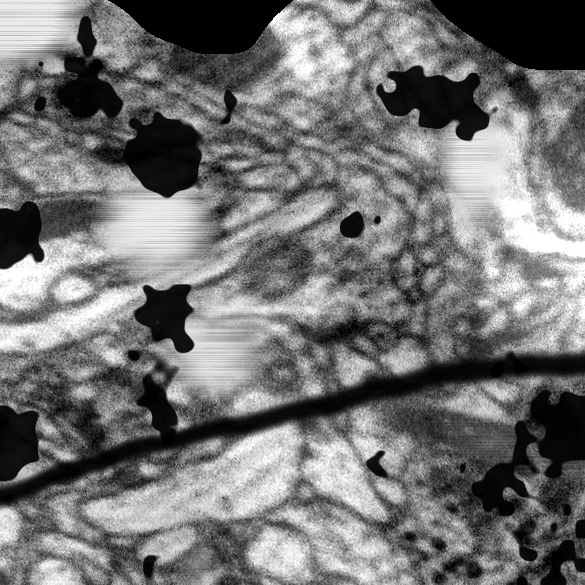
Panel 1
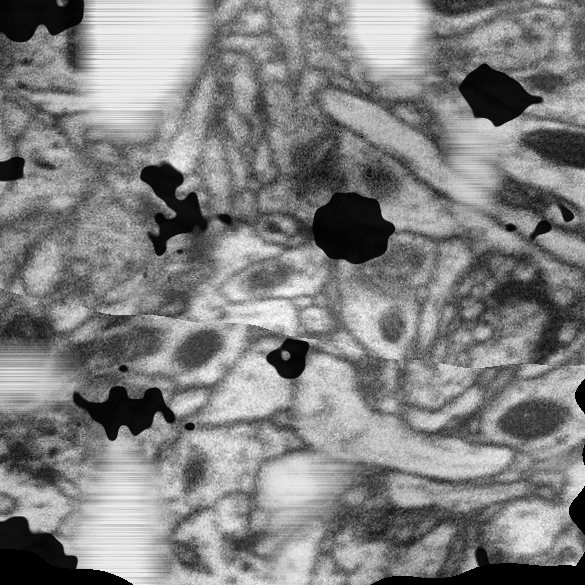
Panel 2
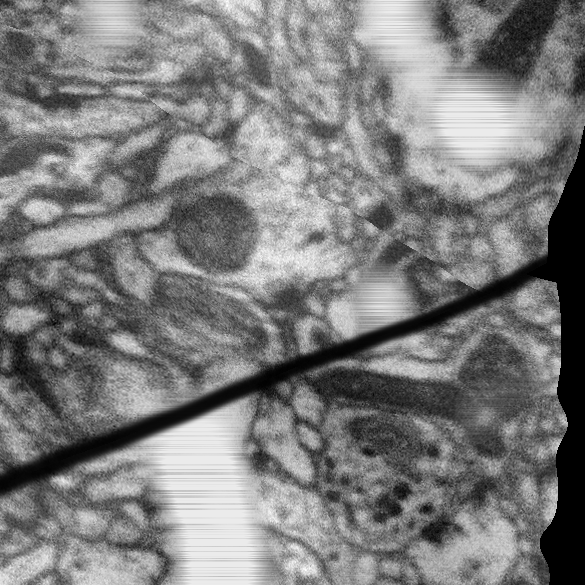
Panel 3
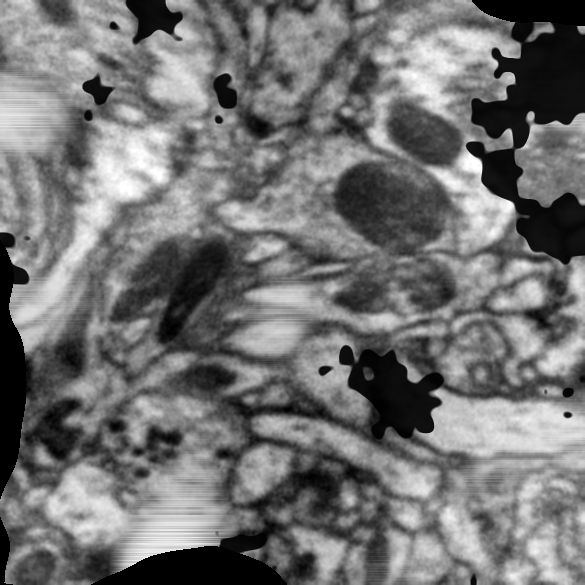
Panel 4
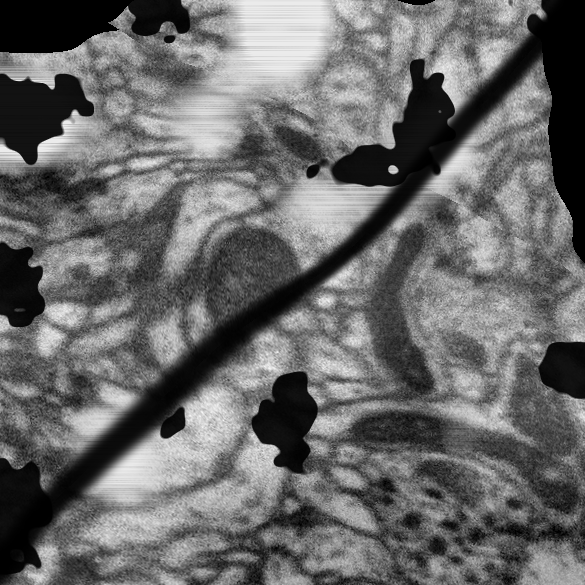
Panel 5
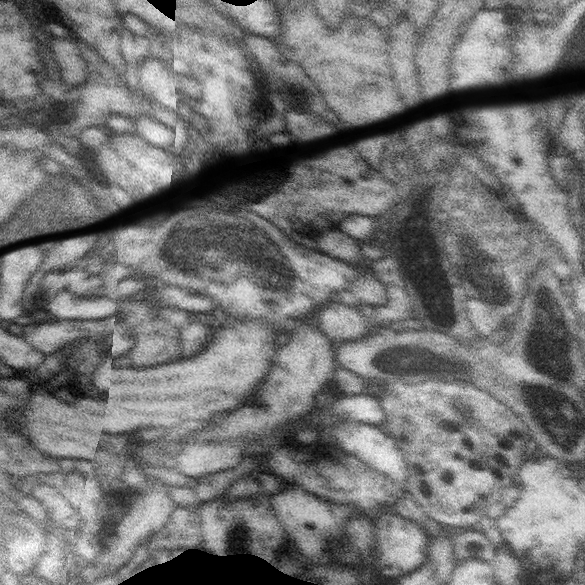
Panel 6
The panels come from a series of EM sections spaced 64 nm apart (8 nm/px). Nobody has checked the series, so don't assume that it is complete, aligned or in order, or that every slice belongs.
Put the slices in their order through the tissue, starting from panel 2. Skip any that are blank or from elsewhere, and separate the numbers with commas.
2, 1, 3, 5, 6, 4

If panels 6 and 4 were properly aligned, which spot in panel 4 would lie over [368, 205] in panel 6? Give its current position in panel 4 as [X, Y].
[264, 224]

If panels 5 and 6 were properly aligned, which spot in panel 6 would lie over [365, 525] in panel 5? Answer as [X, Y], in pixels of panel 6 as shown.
[385, 460]

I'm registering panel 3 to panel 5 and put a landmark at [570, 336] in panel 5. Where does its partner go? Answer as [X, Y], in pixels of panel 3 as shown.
[541, 313]

